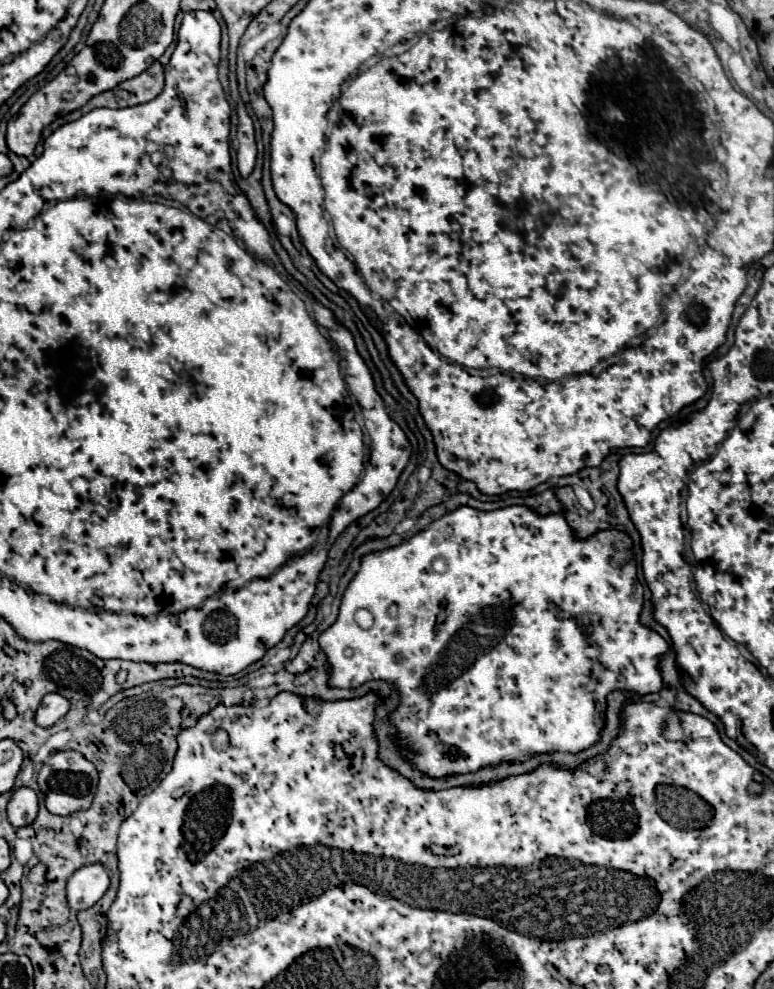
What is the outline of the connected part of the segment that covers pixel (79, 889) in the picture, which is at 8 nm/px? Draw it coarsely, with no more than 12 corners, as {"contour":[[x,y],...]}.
{"contour":[[104,865],[80,867],[68,879],[68,905],[88,909],[110,879]]}

